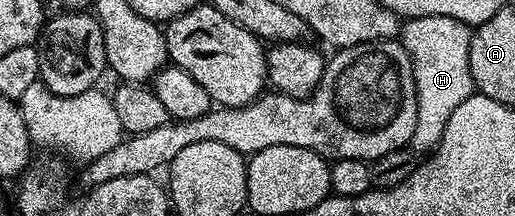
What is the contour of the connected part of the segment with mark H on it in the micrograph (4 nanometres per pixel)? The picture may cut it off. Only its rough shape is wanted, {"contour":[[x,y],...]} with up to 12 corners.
{"contour":[[403,24],[418,121],[411,150],[431,152],[474,94],[469,24]]}

